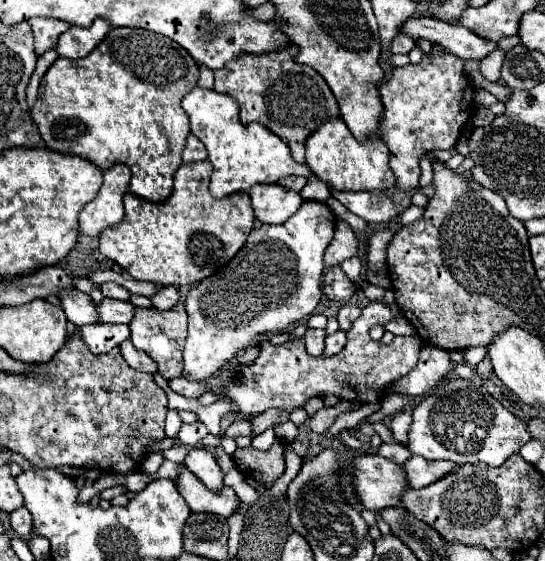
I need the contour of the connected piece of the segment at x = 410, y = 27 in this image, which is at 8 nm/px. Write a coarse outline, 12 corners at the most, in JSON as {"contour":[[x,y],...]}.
{"contour":[[428,16],[408,18],[400,32],[442,44],[462,60],[482,60],[496,42]]}

